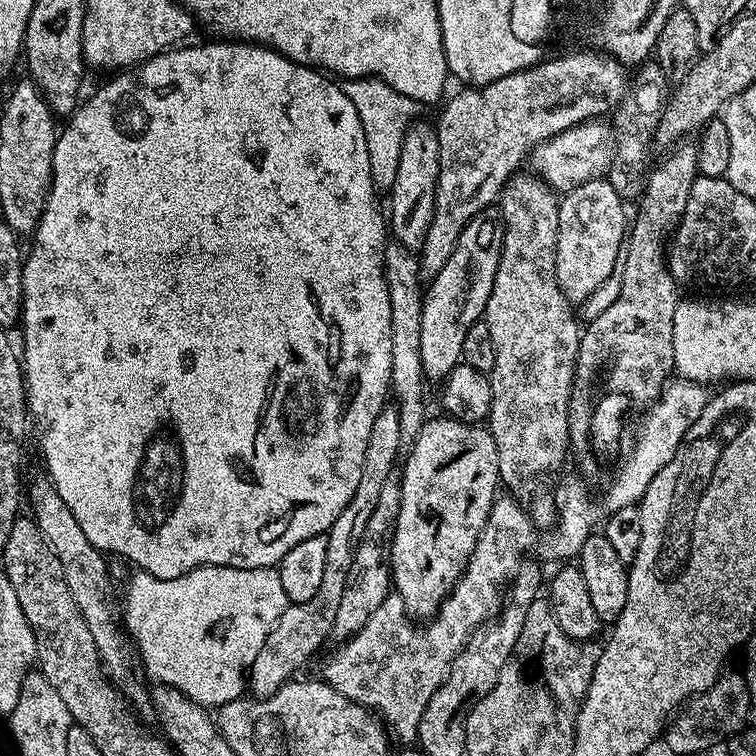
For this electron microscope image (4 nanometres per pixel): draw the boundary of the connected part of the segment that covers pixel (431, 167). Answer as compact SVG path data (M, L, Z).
M413 123L402 142L402 154L398 158L398 174L394 174L392 196L392 216L390 212L390 230L399 243L406 248L419 250L424 245L426 230L434 214L434 198L438 186L440 155L435 127L431 123Z

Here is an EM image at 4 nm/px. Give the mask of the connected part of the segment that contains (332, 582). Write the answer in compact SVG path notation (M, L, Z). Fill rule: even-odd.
M385 406L378 418L374 418L374 427L370 429L366 454L362 458L362 478L358 481L358 490L354 490L354 498L350 498L346 510L338 514L326 533L326 574L322 574L322 586L318 586L318 594L314 594L310 602L289 604L282 618L278 618L278 622L270 630L258 658L254 658L246 673L246 688L253 697L269 696L278 691L323 646L324 639L327 641L331 637L334 617L338 615L338 606L342 603L342 590L346 590L346 577L350 574L356 547L362 534L366 534L366 522L370 522L370 514L374 514L374 506L378 506L378 498L384 485L393 479L392 467L395 466L396 459L397 464L401 459L401 438L400 413L395 407Z

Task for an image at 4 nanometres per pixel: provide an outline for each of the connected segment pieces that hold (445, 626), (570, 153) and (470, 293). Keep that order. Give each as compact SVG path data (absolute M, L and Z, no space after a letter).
M508 494L501 495L492 503L484 532L470 554L464 573L441 602L436 615L427 621L428 628L415 628L405 613L402 598L389 594L382 606L370 614L370 622L343 641L337 647L340 649L325 662L322 679L346 699L364 705L386 720L388 716L391 735L395 739L397 736L401 745L411 745L416 740L426 702L434 698L434 690L442 686L454 658L466 647L469 638L499 613L502 607L499 584L507 585L515 576L536 535L532 518L520 501Z
M597 118L584 124L575 124L565 132L551 136L537 144L530 153L531 171L545 180L557 194L573 192L582 182L599 180L607 173L612 160L616 157L616 134L611 123Z
M499 207L485 208L458 234L458 246L454 246L454 254L442 266L442 270L431 277L432 285L427 285L422 306L422 366L425 377L429 381L444 381L454 370L454 366L462 363L462 341L466 339L466 330L474 326L474 322L482 319L486 310L486 302L490 298L490 290L494 290L494 274L498 274L498 262L502 258L502 242L504 241L504 220L500 216Z

